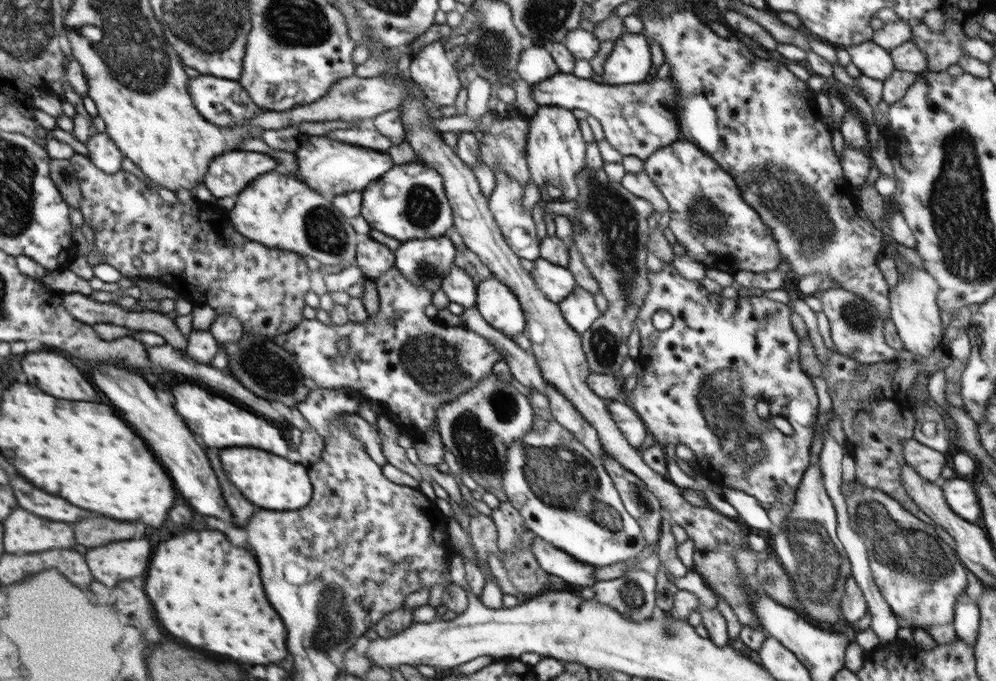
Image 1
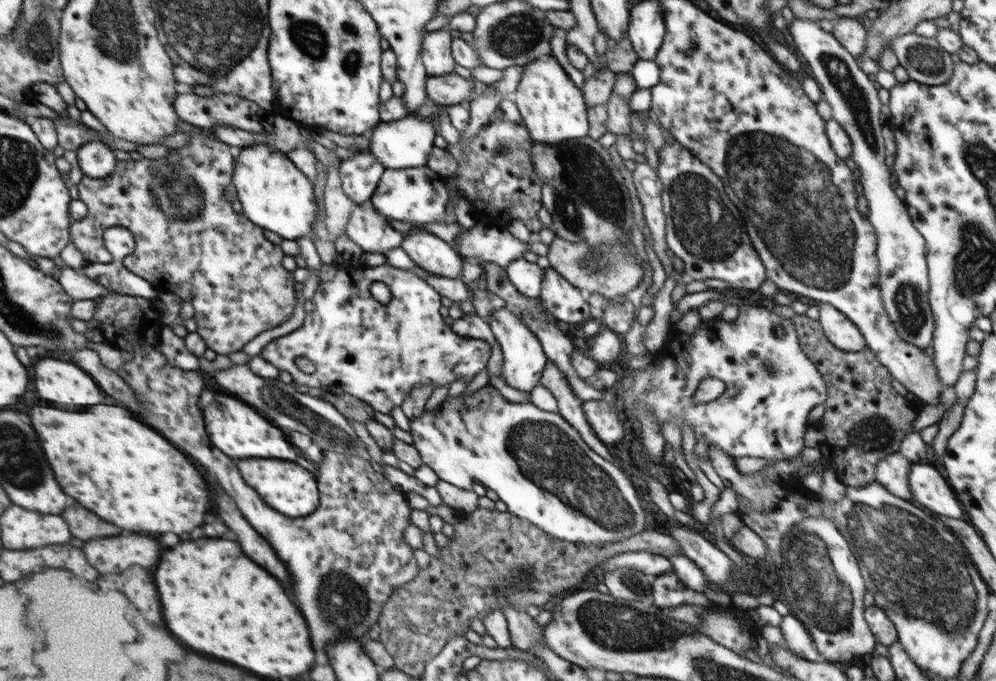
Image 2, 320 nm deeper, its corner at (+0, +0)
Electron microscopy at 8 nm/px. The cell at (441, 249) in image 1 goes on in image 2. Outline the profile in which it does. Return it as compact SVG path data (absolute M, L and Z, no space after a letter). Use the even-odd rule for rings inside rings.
M477 223L457 236L456 250L462 259L493 263L506 268L523 257L524 252L528 251L527 247L528 243L516 239L505 227Z

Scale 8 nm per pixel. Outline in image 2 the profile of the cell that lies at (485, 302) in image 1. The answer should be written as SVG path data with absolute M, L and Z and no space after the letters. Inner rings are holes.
M506 306L492 312L492 315L488 317L488 324L503 352L501 377L505 379L508 386L530 393L535 386L539 385L545 364L549 361L538 337L521 321L516 313L512 312L511 308Z

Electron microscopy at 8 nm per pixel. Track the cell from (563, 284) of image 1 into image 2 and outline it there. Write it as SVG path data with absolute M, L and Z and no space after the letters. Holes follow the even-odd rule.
M524 257L508 264L506 275L516 290L532 300L538 300L541 291L544 270L534 262L528 262Z

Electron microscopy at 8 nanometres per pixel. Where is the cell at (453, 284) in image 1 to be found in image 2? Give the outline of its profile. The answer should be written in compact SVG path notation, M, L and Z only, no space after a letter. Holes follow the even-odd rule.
M431 232L404 235L401 247L410 260L426 273L450 280L462 278L463 259L459 252Z

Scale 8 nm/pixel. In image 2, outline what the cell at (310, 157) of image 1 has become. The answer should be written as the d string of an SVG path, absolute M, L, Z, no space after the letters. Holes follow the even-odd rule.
M410 114L400 120L381 121L375 127L376 133L373 133L370 148L370 154L376 156L376 160L384 166L385 169L416 168L425 166L428 162L430 152L435 148L434 139L436 130L430 124L428 119Z

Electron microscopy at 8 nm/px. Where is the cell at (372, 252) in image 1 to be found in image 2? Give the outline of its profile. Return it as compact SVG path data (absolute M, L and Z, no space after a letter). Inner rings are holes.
M355 204L350 214L345 234L364 252L379 252L400 247L403 235L396 231L384 215L380 215L371 205Z

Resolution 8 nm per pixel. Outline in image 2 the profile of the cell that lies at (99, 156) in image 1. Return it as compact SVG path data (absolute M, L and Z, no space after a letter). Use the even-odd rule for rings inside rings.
M90 142L77 149L80 170L86 176L94 179L103 179L114 172L118 160L108 145Z

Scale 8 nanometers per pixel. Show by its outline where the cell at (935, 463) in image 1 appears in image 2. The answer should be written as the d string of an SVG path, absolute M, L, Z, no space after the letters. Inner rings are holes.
M893 451L875 466L875 481L879 482L890 494L912 501L908 475L912 462L899 452Z

